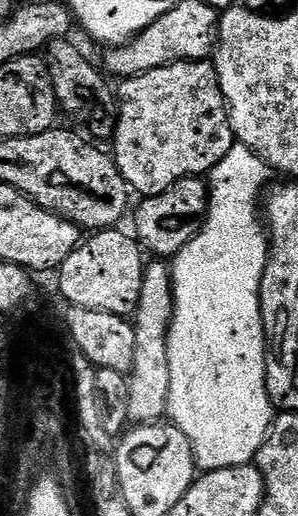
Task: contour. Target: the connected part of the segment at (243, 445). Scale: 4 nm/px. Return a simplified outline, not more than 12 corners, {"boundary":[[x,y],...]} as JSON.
{"boundary":[[245,144],[171,261],[167,415],[197,469],[272,429],[260,309],[273,179]]}

